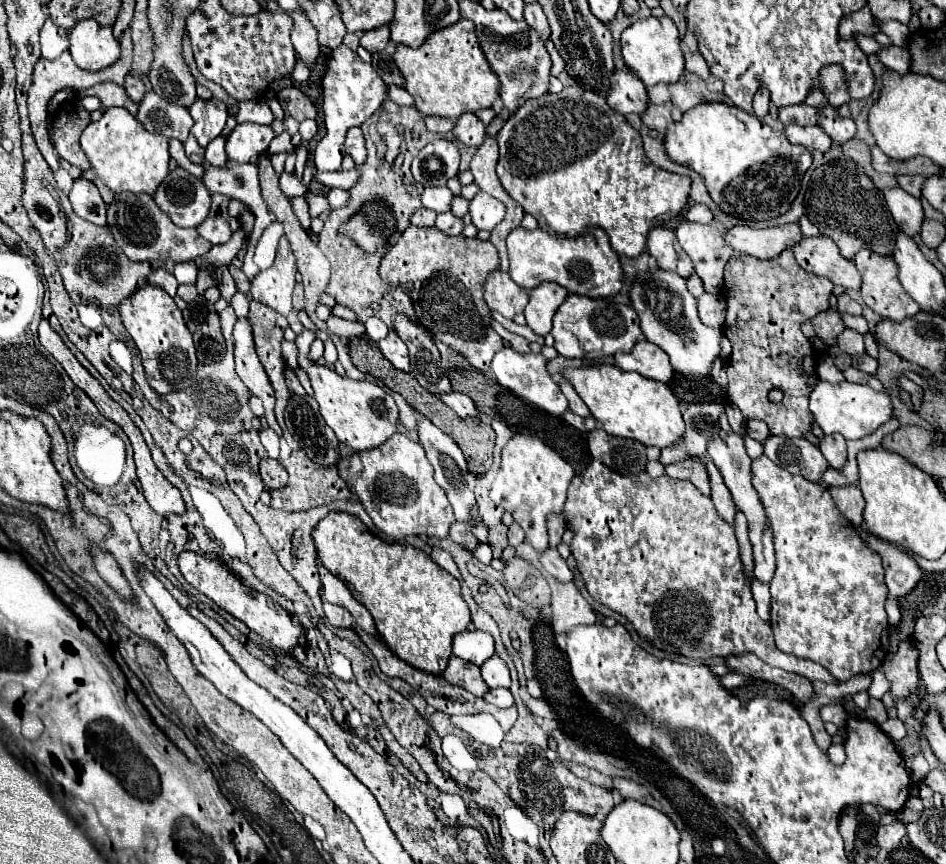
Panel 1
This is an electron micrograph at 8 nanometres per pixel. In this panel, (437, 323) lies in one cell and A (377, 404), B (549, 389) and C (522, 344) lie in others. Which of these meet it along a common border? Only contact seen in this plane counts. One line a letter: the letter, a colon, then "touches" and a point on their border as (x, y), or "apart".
A: apart
B: touches (492, 359)
C: touches (495, 330)

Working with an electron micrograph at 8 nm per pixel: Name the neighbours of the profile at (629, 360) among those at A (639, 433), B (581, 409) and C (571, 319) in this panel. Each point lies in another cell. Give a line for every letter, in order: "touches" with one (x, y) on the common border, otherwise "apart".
A: touches (640, 374)
B: apart
C: touches (631, 348)

